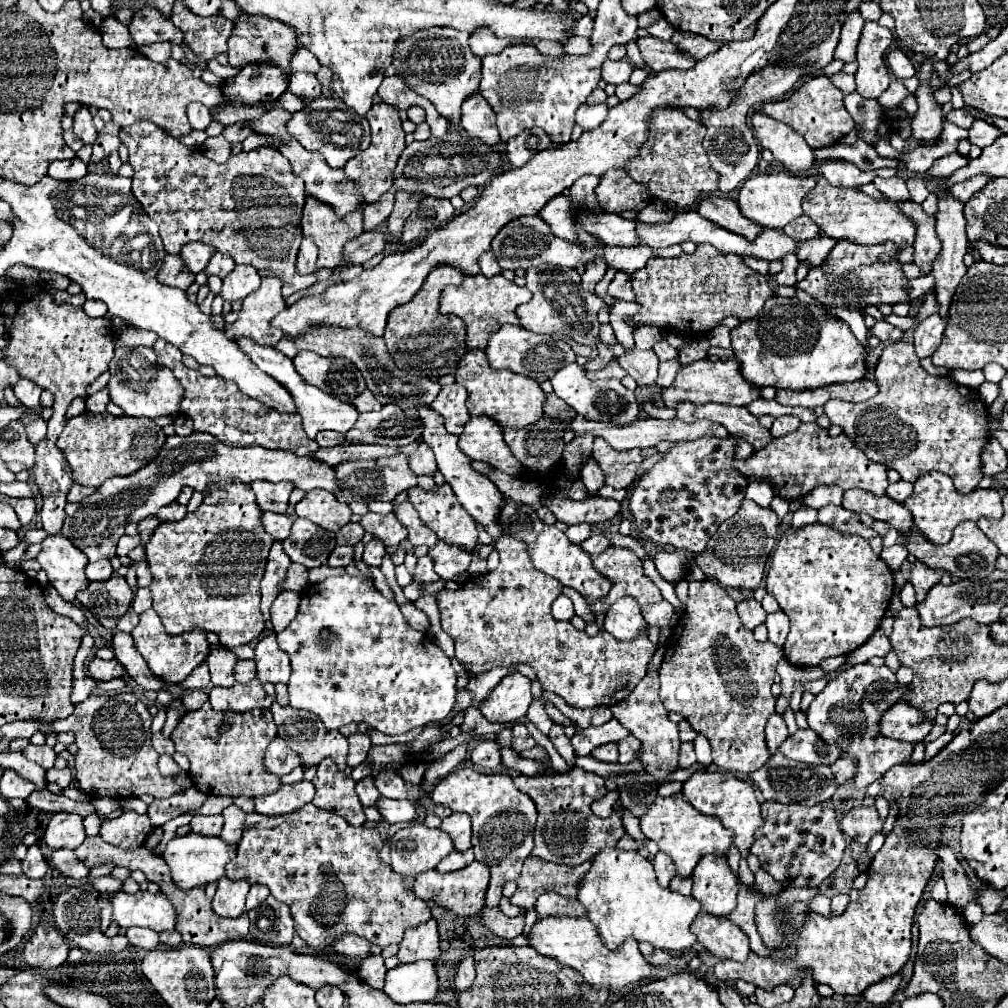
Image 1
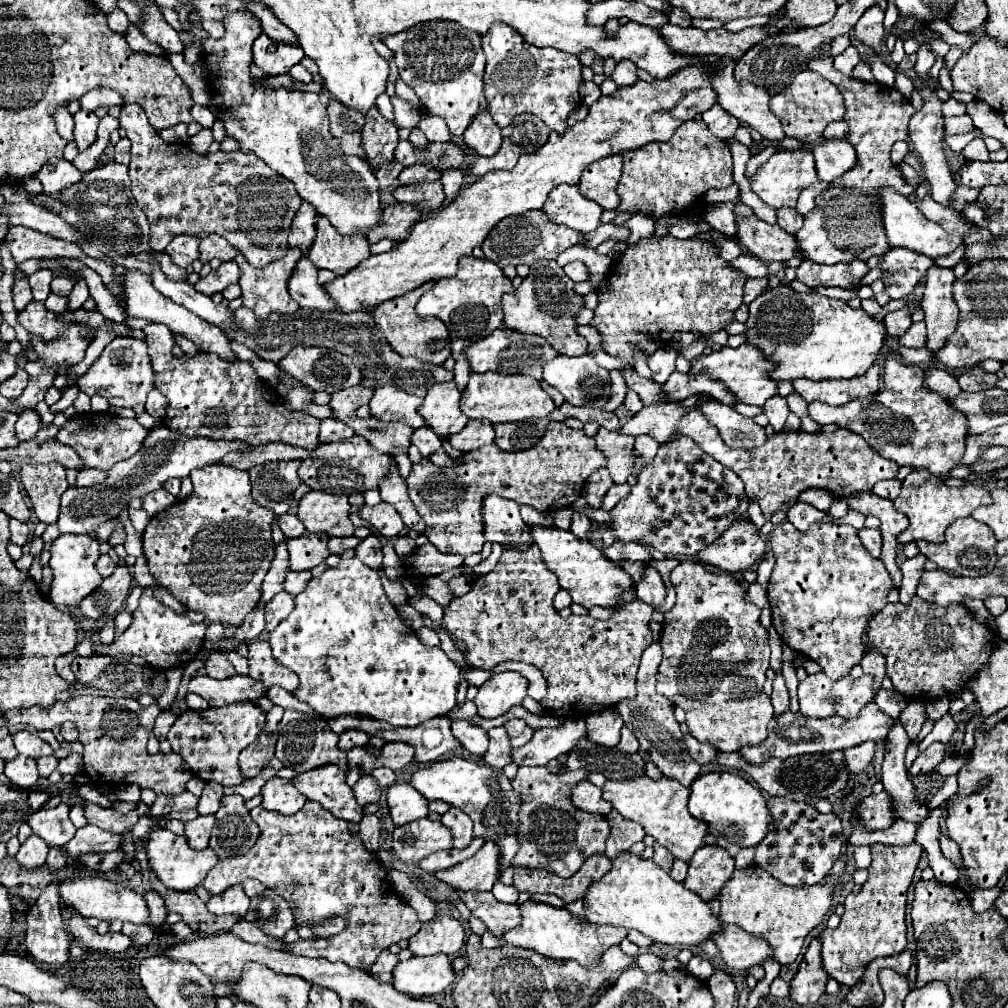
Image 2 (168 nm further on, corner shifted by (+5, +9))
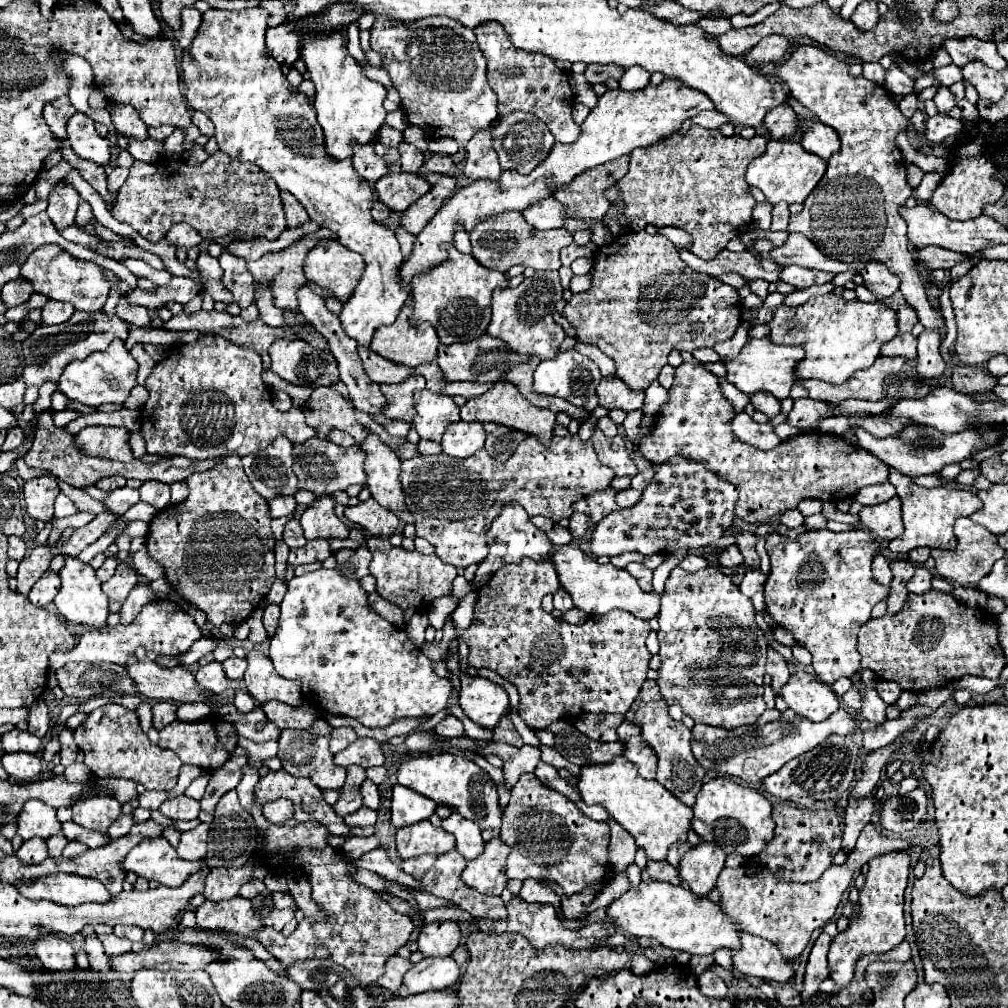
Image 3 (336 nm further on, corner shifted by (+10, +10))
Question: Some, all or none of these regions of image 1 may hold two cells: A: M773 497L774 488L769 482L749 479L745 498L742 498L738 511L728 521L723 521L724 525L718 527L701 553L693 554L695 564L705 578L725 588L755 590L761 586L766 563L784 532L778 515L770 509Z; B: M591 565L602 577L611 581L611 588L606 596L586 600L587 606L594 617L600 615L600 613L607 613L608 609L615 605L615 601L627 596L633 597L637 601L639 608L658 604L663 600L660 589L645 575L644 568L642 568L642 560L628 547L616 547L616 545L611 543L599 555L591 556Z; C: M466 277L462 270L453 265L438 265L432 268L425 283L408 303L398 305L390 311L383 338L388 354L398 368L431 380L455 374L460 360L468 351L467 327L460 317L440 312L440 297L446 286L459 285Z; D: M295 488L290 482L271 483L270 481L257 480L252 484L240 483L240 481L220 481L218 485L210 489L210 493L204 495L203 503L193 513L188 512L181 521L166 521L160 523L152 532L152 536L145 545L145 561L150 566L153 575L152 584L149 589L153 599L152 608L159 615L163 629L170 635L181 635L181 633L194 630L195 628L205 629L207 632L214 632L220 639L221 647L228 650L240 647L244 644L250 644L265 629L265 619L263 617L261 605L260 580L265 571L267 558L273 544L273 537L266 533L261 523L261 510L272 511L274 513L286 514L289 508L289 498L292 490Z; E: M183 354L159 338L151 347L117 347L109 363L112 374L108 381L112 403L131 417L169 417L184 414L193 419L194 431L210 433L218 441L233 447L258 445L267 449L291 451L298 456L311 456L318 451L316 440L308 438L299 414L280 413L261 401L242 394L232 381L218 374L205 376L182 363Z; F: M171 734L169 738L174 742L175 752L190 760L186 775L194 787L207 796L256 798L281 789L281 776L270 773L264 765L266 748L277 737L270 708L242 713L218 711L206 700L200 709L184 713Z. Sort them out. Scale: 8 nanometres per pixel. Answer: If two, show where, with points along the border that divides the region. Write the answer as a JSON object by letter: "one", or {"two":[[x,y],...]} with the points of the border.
{"A":{"two":[[745,498],[750,498],[761,506],[769,506]]},"B":"one","C":"one","D":{"two":[[249,484],[248,486],[260,510]]},"E":{"two":[[153,348],[157,360],[170,369],[183,388],[180,404],[181,413]]},"F":"one"}

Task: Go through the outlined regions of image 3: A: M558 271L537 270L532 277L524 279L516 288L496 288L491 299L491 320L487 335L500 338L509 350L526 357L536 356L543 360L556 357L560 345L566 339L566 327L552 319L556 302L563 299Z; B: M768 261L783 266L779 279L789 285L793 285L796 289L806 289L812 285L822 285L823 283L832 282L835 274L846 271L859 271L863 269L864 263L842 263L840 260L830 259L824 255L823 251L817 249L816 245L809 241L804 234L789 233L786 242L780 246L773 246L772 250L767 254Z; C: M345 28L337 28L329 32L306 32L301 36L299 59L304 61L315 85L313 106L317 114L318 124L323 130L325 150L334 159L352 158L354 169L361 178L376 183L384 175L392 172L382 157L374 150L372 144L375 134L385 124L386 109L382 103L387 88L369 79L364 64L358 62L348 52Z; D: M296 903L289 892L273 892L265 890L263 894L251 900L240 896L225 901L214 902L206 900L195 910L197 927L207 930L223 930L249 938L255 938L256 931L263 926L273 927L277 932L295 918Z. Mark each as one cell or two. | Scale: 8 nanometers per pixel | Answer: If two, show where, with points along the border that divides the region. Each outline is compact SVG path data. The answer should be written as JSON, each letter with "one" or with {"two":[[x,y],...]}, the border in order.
{"A":"one","B":{"two":[[783,266],[795,264],[807,268],[830,271],[834,274]]},"C":{"two":[[370,143],[354,143],[350,147],[351,157]]},"D":{"two":[[251,900],[252,912],[263,925]]}}

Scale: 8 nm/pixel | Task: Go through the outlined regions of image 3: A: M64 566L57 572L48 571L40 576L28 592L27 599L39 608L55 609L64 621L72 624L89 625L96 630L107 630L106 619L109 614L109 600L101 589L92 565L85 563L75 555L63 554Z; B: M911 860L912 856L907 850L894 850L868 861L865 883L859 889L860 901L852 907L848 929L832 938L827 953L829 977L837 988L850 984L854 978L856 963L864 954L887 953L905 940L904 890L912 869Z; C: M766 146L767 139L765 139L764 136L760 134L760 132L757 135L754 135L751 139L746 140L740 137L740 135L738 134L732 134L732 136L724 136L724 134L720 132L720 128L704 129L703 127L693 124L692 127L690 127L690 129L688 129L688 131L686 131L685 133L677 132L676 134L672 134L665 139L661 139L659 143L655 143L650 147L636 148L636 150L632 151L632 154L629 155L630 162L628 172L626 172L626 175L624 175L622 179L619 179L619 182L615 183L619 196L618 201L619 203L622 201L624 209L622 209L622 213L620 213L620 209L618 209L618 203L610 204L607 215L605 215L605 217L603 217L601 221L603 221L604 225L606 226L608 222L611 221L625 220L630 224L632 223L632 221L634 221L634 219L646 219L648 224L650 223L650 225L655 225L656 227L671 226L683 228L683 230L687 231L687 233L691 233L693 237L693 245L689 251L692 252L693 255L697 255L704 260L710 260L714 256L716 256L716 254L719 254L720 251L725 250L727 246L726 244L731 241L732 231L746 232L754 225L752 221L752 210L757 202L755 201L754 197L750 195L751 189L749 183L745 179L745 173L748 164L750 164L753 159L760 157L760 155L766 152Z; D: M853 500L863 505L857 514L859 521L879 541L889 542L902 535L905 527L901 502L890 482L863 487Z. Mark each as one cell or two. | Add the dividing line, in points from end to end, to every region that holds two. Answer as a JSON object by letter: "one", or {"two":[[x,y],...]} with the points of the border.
{"A":{"two":[[57,571],[60,583],[53,597],[52,606]]},"B":"one","C":"one","D":{"two":[[896,496],[892,496],[881,503],[863,506]]}}

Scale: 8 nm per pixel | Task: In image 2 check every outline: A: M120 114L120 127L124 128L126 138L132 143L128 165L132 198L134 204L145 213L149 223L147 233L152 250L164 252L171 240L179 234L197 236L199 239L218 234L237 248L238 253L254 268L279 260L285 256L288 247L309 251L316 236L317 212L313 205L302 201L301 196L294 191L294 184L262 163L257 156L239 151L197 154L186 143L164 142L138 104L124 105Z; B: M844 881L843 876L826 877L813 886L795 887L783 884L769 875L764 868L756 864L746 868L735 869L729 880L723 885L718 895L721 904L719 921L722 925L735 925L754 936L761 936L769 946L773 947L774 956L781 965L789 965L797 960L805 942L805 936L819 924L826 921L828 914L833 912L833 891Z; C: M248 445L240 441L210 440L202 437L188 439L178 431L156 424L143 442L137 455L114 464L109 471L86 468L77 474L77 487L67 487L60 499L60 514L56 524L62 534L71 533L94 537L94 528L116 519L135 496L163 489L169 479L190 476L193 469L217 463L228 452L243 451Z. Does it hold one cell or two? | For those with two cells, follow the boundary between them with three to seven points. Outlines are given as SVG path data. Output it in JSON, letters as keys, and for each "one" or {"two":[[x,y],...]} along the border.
{"A":{"two":[[301,200],[290,221],[287,235],[288,246]]},"B":"one","C":{"two":[[108,471],[101,483],[77,487]]}}

